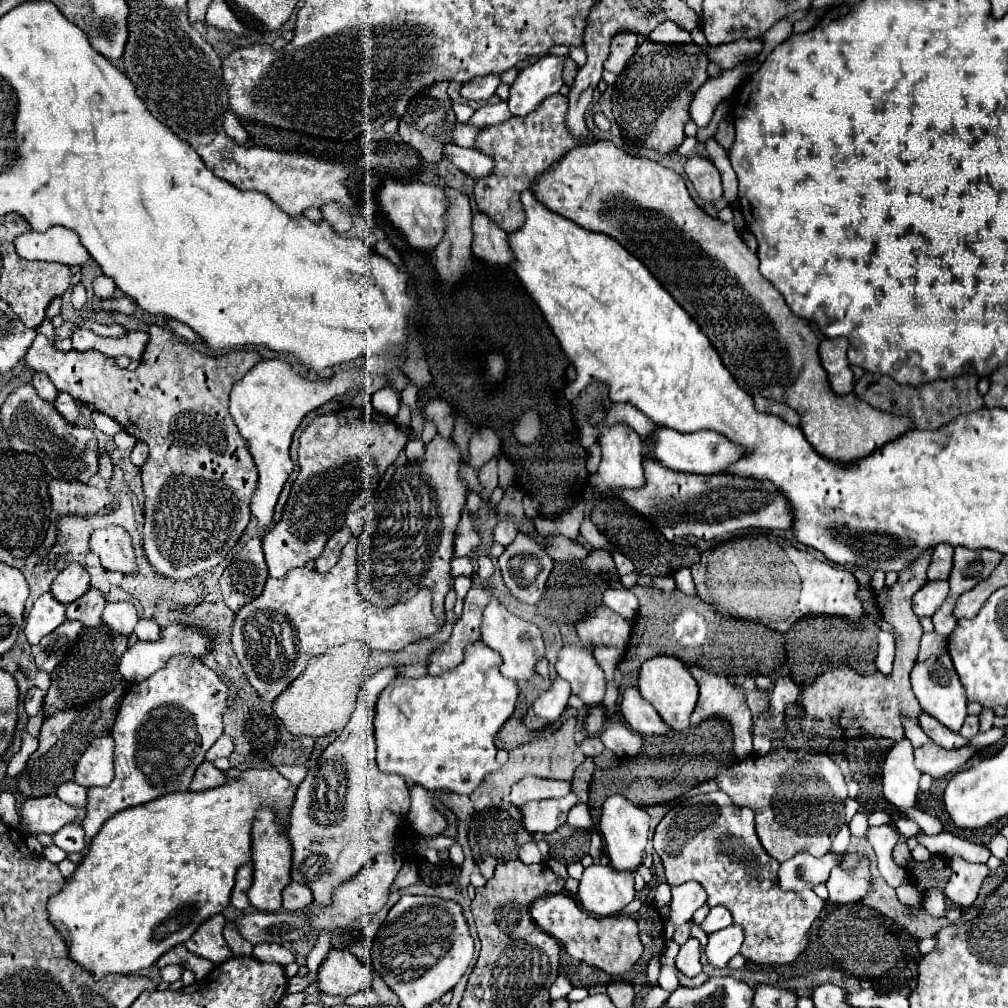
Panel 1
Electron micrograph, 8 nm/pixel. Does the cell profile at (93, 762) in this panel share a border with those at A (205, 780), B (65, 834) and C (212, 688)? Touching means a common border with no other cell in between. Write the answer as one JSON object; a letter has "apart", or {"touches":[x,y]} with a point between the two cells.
{"A":"apart","B":"apart","C":{"touches":[113,766]}}

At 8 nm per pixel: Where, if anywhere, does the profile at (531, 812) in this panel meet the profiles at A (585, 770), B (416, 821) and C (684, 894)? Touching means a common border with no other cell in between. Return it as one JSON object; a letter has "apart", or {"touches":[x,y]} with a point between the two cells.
{"A":{"touches":[575,796]},"B":"apart","C":"apart"}

